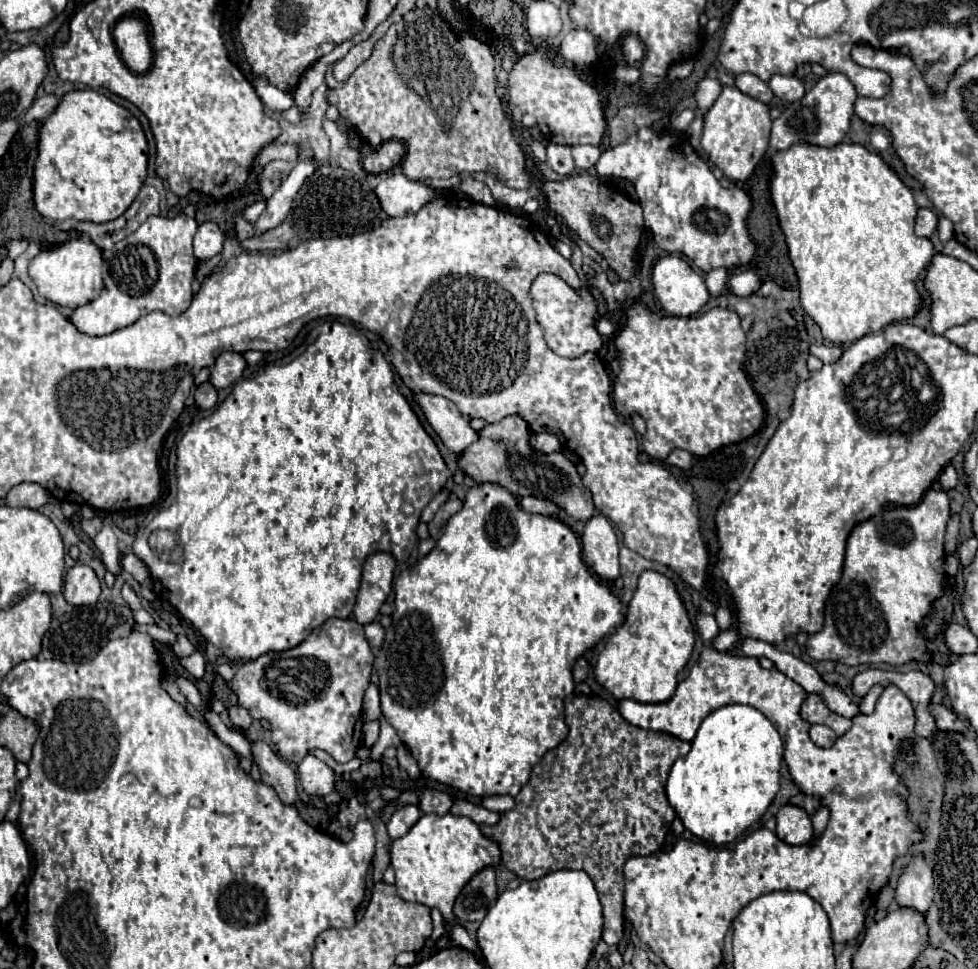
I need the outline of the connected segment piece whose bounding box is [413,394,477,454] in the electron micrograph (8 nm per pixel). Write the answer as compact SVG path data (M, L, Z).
M413 394L413 398L421 406L431 428L451 452L461 454L471 442L477 440L477 432L469 428L469 422L447 398L435 394Z

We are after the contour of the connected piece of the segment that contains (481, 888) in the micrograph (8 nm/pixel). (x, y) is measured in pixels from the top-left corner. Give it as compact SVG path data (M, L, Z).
M487 866L479 874L475 874L461 894L455 900L453 914L461 922L481 922L487 914L487 910L497 900L497 886L495 886L495 868Z

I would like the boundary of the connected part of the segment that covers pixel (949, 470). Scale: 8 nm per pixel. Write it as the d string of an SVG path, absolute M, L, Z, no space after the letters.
M951 464L941 472L941 476L939 476L939 484L941 484L943 490L951 490L951 488L957 486L957 472L955 472L955 468L953 468Z

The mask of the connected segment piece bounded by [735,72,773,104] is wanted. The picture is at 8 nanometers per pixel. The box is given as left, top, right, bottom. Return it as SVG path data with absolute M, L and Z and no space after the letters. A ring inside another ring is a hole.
M743 72L743 74L737 74L735 76L735 86L747 94L747 96L753 96L765 104L771 102L773 98L773 92L769 90L769 86L765 82L761 82L755 74L749 74L749 72Z

